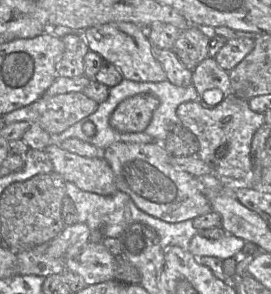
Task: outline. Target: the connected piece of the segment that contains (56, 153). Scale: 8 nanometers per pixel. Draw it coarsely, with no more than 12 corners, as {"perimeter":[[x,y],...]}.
{"perimeter":[[53,144],[53,172],[82,191],[118,191],[101,156],[85,158]]}

